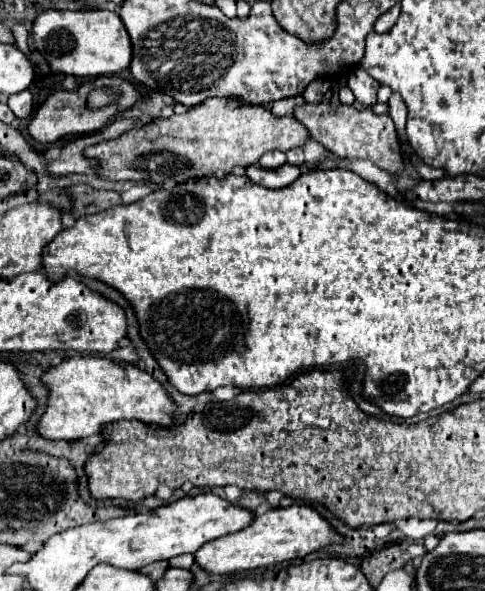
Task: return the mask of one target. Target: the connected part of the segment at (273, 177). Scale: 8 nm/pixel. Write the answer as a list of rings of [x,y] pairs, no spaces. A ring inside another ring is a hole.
[[[288,162],[282,164],[280,168],[274,168],[274,170],[266,170],[266,168],[260,168],[260,166],[248,166],[246,176],[254,184],[260,184],[264,188],[284,188],[300,176],[300,168],[292,166]]]

